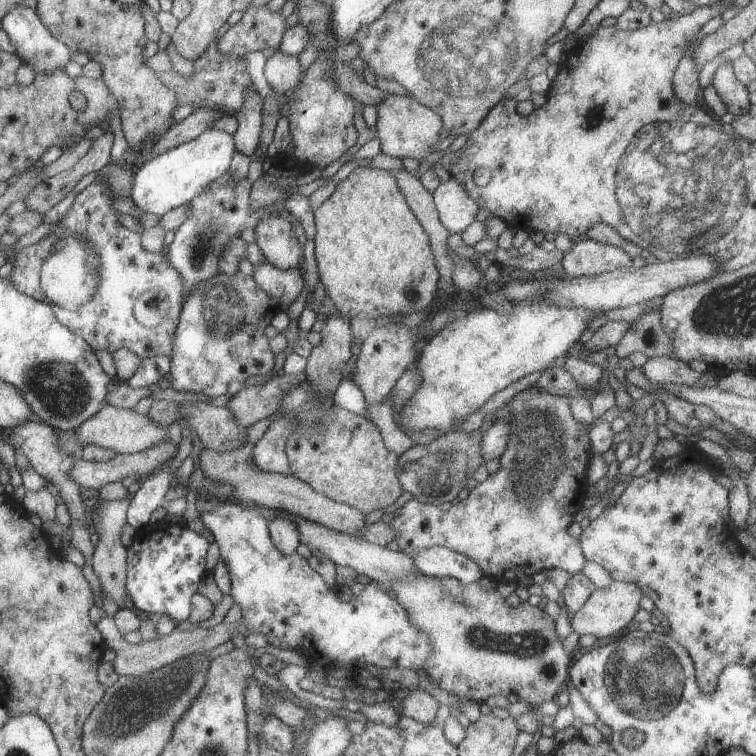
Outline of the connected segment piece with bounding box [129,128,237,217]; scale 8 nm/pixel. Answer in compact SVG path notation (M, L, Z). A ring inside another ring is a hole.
M206 129L198 138L170 149L155 157L145 157L134 169L129 196L146 214L161 217L173 208L190 203L194 197L205 192L217 178L228 173L236 156L236 138L218 129Z

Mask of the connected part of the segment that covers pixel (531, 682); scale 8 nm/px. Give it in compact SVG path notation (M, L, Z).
M419 572L419 576L416 577L411 583L404 581L394 581L391 582L390 588L394 592L394 597L396 600L405 607L407 613L410 614L411 621L414 622L414 625L424 631L430 638L433 644L433 654L429 657L429 660L425 663L425 666L422 668L426 671L429 678L434 680L434 684L440 688L444 688L449 694L454 694L456 698L466 698L466 700L472 700L472 702L477 702L482 704L486 701L489 696L508 696L510 693L516 694L518 696L518 701L525 702L530 705L533 709L538 707L545 702L550 702L556 700L556 692L560 690L560 686L564 684L564 680L568 678L568 664L570 664L570 657L566 652L564 652L564 646L560 642L560 637L557 635L557 626L555 625L555 620L547 615L539 607L530 605L528 602L522 604L518 607L508 608L496 592L484 592L478 583L472 583L471 585L464 586L458 580L454 578L436 578L436 577L427 577L422 575Z

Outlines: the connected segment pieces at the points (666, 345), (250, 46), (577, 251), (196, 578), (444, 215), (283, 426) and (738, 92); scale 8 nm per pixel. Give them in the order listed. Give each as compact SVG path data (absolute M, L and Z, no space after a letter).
M648 307L646 311L631 323L628 334L615 346L619 358L627 357L631 352L642 352L650 360L656 360L659 356L668 355L673 349L661 325L661 311Z
M266 5L263 7L249 7L243 12L240 21L231 26L222 36L219 49L223 53L243 56L247 52L260 52L262 50L277 50L282 42L284 33L287 31L286 19L280 15L280 11L272 12Z
M579 238L561 260L562 268L572 277L596 275L617 268L632 267L633 258L612 245Z
M182 528L182 532L168 534L166 530L150 530L152 534L133 540L133 544L127 548L127 594L130 594L132 602L137 610L146 613L158 612L173 621L182 622L188 620L192 612L191 598L196 594L196 588L202 580L202 574L206 572L206 552L208 552L208 540L198 532Z
M457 180L440 183L433 195L440 222L450 235L462 234L476 220L479 206Z
M288 416L274 418L262 438L253 446L252 461L254 465L267 473L292 475L285 446L290 434L299 426L300 422L297 419L291 419Z
M722 63L715 72L712 86L725 101L727 112L734 117L746 114L750 108L749 92L737 78L733 69L733 63Z

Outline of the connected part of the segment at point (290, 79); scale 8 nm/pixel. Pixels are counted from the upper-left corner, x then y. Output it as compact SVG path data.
M278 50L267 59L264 76L274 91L283 94L301 82L304 75L301 67L297 56Z

